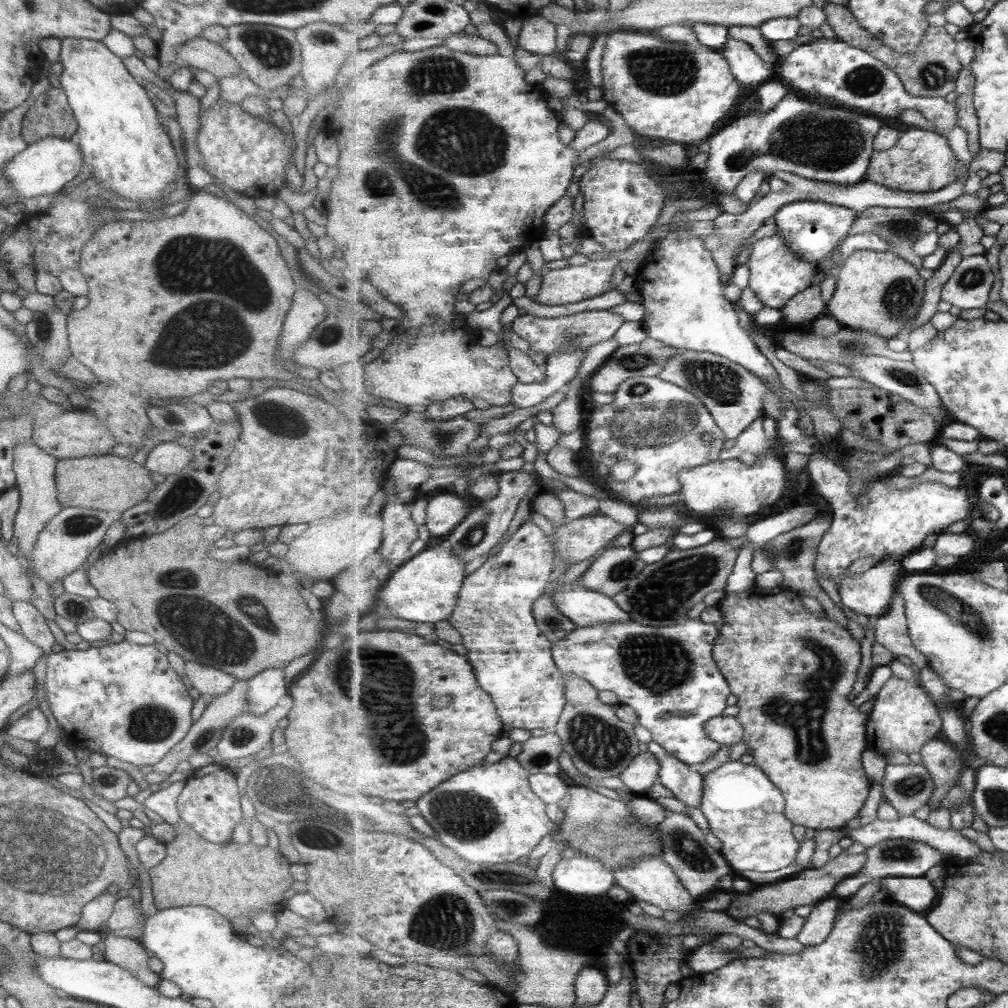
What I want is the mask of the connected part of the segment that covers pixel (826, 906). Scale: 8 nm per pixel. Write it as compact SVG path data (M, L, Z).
M829 896L819 904L814 905L804 926L797 937L805 946L823 944L833 930L838 920L837 914L843 905L843 900Z

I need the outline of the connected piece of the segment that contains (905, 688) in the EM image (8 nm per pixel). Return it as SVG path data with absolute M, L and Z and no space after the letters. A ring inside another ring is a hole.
M893 675L876 694L874 707L868 713L868 748L883 756L895 750L909 756L912 752L920 753L930 740L943 738L943 729L943 719L939 710L935 710L935 700L926 693L919 679L909 681Z

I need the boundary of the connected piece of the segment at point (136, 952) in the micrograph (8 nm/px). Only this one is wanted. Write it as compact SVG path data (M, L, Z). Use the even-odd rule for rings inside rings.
M105 936L102 938L104 960L124 968L148 987L156 987L160 976L148 967L146 948L130 937Z

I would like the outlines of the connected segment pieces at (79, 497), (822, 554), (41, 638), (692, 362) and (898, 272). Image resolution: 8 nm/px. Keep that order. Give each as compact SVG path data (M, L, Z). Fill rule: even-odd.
M107 455L81 456L79 458L58 459L54 468L56 499L62 508L77 505L105 512L118 513L141 502L155 488L149 470L131 458Z
M819 450L809 457L806 467L814 484L816 494L830 504L833 518L831 528L821 541L817 562L815 562L815 572L819 576L825 575L835 582L840 580L850 566L855 564L855 561L863 558L875 558L877 565L881 564L881 561L887 560L901 560L903 562L907 556L911 556L912 552L923 550L923 540L929 534L939 535L943 528L965 520L969 512L971 512L969 496L967 496L965 489L959 486L949 488L949 486L939 482L925 481L905 489L891 491L891 489L887 489L887 478L878 478L868 486L866 494L863 495L867 495L871 499L871 503L866 507L859 507L859 504L857 504L858 498L851 496L850 493L849 474L841 464Z
M29 602L12 604L12 614L19 626L21 635L35 646L39 646L45 654L51 653L54 638L45 623L45 618Z
M680 351L670 358L659 375L663 380L681 385L696 393L712 412L716 423L726 432L729 440L735 440L755 420L764 417L763 396L771 394L772 388L763 377L755 376L745 366L712 352Z
M861 250L852 254L838 270L837 287L826 303L826 316L836 318L844 327L866 330L883 338L907 337L908 324L916 318L926 298L927 281L921 276L920 268L900 257L893 250L875 252Z

